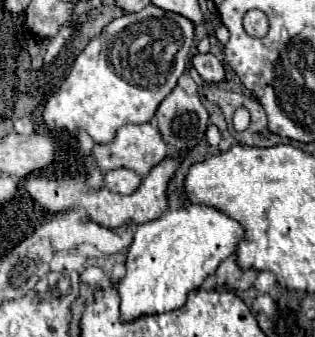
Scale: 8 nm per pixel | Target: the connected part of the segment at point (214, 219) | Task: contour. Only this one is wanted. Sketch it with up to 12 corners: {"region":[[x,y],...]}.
{"region":[[206,205],[144,223],[116,283],[120,319],[174,311],[236,251]]}

